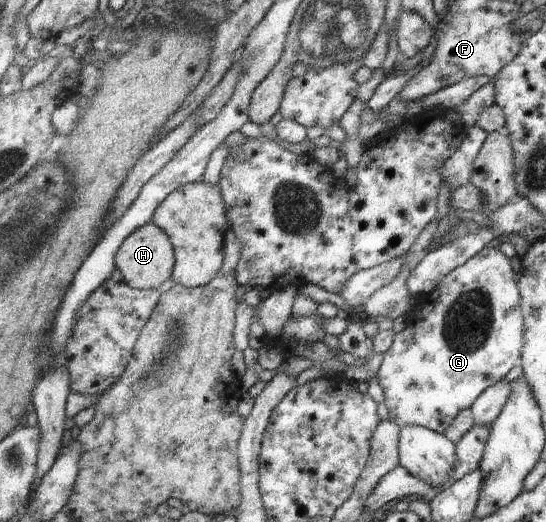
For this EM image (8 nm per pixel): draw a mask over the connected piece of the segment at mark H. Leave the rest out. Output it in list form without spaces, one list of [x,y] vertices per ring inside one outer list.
[[[153,221],[130,234],[123,241],[115,258],[116,268],[123,273],[126,283],[140,291],[158,289],[163,282],[171,279],[175,262],[175,250],[171,239],[157,224],[153,224]]]

